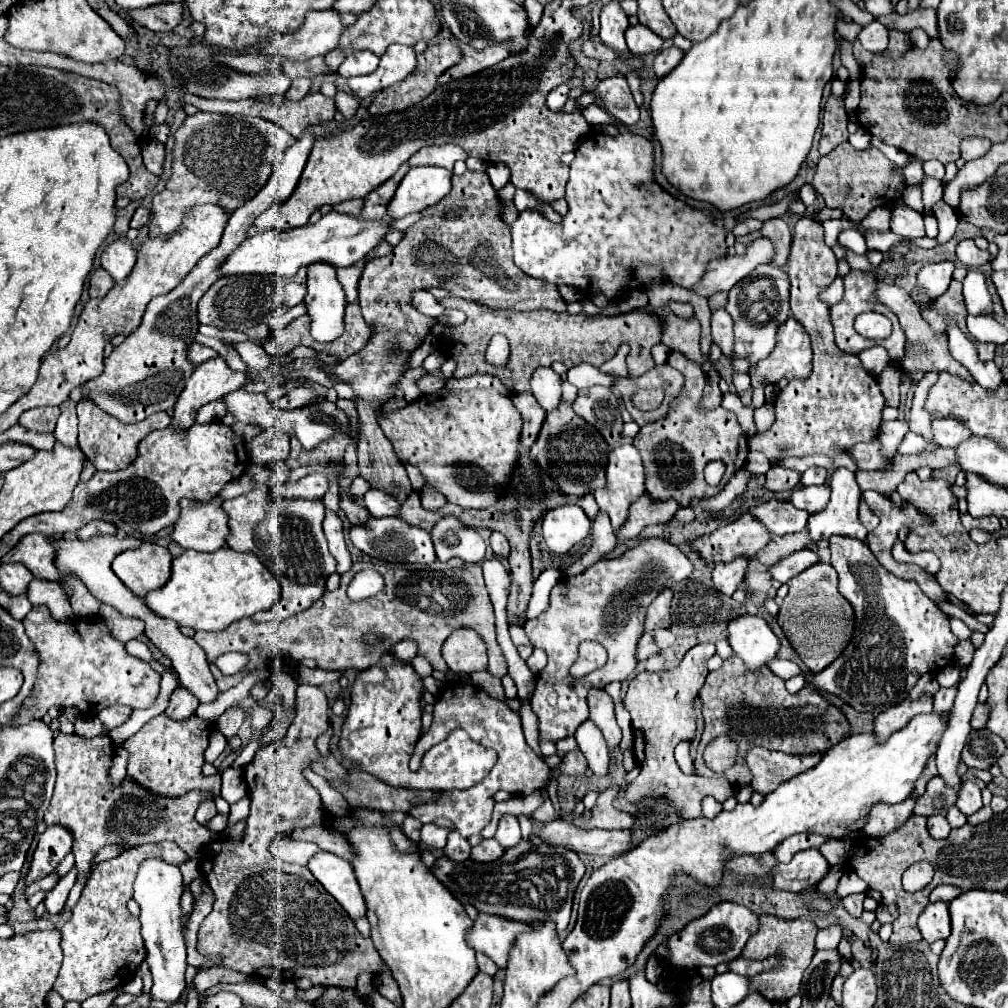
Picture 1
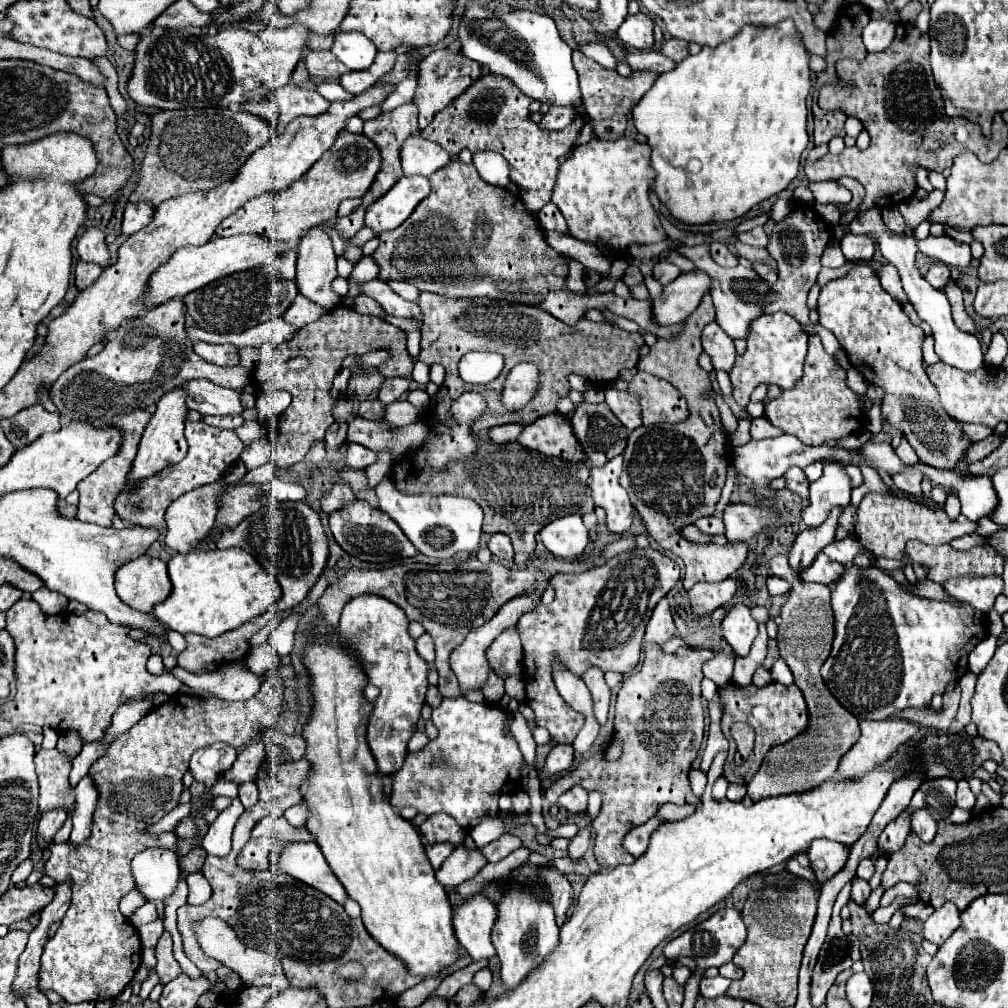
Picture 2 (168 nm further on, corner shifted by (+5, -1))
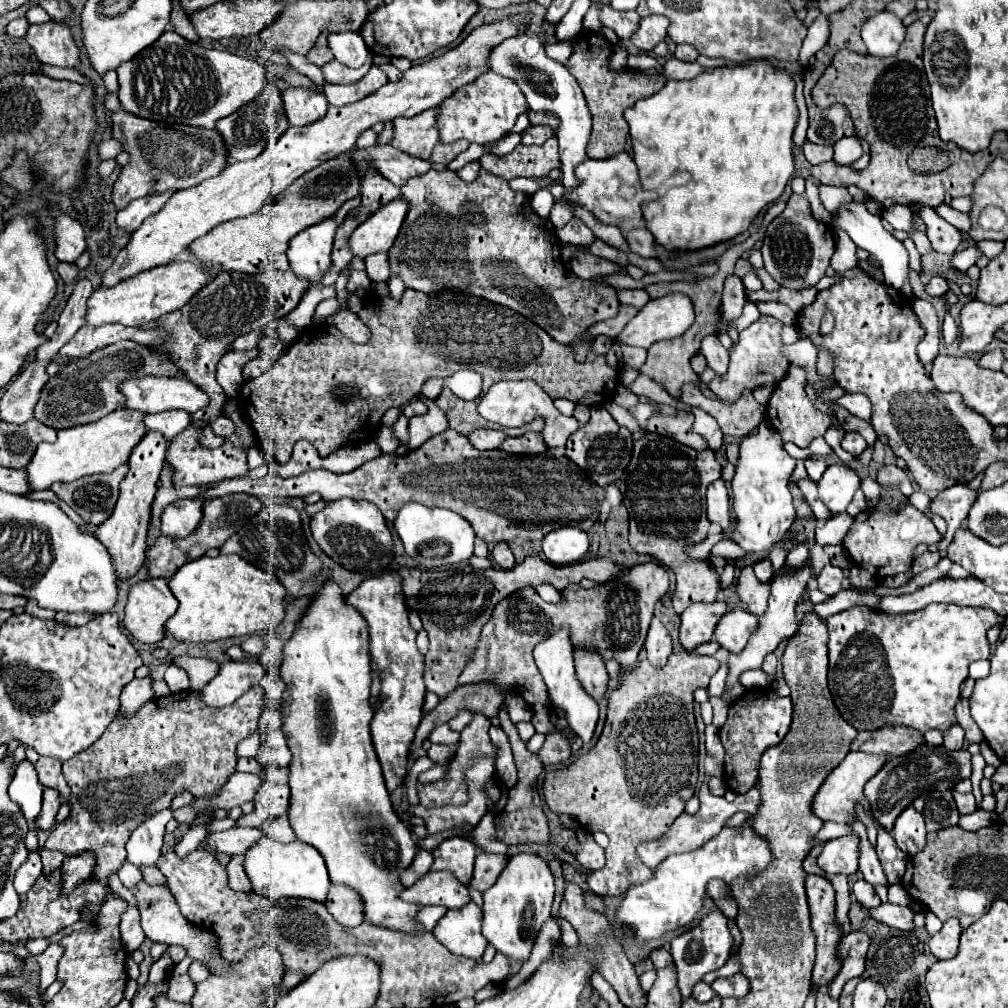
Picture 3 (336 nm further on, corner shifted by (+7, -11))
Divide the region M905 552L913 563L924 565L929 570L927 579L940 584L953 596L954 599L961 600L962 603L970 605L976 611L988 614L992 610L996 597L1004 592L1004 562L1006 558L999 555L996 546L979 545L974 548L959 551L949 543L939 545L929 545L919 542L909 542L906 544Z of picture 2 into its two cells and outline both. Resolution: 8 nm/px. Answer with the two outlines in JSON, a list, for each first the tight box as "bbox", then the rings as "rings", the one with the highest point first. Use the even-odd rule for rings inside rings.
[{"bbox":[905,542,1006,586],"rings":[[[909,542],[906,544],[905,552],[913,563],[924,565],[929,570],[927,572],[927,579],[934,581],[934,583],[945,586],[947,581],[957,580],[962,577],[986,577],[999,576],[1002,577],[1004,571],[1004,562],[1006,558],[999,555],[996,546],[979,545],[974,548],[959,551],[953,548],[949,543],[939,545],[929,545],[919,542]]]},{"bbox":[943,576,1004,615],"rings":[[[999,576],[962,577],[947,581],[943,588],[954,599],[986,615],[992,610],[996,597],[1004,592],[1004,580]]]}]

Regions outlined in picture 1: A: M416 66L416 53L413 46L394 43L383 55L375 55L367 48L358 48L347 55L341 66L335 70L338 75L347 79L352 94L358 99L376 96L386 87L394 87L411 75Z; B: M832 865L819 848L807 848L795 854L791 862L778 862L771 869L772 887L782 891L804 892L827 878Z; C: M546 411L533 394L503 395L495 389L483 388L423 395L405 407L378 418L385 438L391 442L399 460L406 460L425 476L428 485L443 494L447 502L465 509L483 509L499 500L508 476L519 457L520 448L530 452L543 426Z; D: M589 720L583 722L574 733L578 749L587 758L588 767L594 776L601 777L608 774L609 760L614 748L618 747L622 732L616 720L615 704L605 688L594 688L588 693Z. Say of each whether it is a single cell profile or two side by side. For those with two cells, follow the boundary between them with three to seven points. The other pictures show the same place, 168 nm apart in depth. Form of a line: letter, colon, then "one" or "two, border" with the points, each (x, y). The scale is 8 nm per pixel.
A: two, border (380, 56), (378, 65), (369, 74), (350, 76), (347, 79)
B: one
C: two, border (511, 396), (512, 404), (522, 420), (518, 436), (520, 447)
D: two, border (589, 720), (600, 729), (606, 745), (611, 751)

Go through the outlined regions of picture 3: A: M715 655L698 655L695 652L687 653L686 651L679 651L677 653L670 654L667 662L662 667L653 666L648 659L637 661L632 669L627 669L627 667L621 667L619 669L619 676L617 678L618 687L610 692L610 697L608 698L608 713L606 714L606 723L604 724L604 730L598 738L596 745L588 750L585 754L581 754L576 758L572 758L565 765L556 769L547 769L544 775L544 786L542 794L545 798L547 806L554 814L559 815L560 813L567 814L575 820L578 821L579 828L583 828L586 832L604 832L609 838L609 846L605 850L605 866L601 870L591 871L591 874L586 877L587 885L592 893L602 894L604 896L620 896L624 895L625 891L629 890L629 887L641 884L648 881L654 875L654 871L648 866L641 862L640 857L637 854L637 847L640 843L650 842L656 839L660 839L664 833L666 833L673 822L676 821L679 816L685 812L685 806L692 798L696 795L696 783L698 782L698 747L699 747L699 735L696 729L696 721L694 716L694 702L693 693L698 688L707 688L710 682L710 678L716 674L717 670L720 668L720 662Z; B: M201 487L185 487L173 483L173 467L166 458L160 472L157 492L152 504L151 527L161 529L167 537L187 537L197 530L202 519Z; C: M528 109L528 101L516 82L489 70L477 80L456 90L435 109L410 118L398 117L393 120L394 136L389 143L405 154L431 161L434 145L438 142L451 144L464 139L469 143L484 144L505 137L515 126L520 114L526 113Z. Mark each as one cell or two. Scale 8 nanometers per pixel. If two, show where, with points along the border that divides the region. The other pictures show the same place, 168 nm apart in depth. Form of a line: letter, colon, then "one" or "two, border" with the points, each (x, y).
A: one
B: two, border (198, 497), (181, 498), (170, 502), (159, 514), (160, 528)
C: two, border (435, 108), (435, 125), (438, 130), (439, 141)

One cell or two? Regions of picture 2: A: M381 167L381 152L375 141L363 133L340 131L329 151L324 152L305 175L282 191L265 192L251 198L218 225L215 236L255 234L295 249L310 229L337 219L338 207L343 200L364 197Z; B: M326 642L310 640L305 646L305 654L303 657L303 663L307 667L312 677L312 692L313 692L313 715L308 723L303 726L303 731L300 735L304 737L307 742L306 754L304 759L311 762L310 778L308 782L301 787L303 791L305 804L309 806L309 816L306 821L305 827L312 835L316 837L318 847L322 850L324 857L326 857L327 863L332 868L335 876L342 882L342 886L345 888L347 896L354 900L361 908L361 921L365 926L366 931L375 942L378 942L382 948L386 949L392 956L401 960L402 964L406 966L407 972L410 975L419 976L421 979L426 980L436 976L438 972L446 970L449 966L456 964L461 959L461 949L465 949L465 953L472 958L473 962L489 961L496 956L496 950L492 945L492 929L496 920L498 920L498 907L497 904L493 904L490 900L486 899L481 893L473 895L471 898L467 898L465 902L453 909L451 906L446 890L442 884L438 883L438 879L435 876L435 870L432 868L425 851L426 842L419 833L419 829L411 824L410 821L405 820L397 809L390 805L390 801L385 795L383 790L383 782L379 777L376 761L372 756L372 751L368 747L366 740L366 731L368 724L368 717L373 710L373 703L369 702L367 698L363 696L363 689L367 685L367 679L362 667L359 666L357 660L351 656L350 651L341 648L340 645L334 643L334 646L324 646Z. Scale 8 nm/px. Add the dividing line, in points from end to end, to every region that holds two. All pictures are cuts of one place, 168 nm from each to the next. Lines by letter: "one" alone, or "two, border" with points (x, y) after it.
A: one
B: two, border (454, 909), (451, 925), (453, 933), (462, 947)

